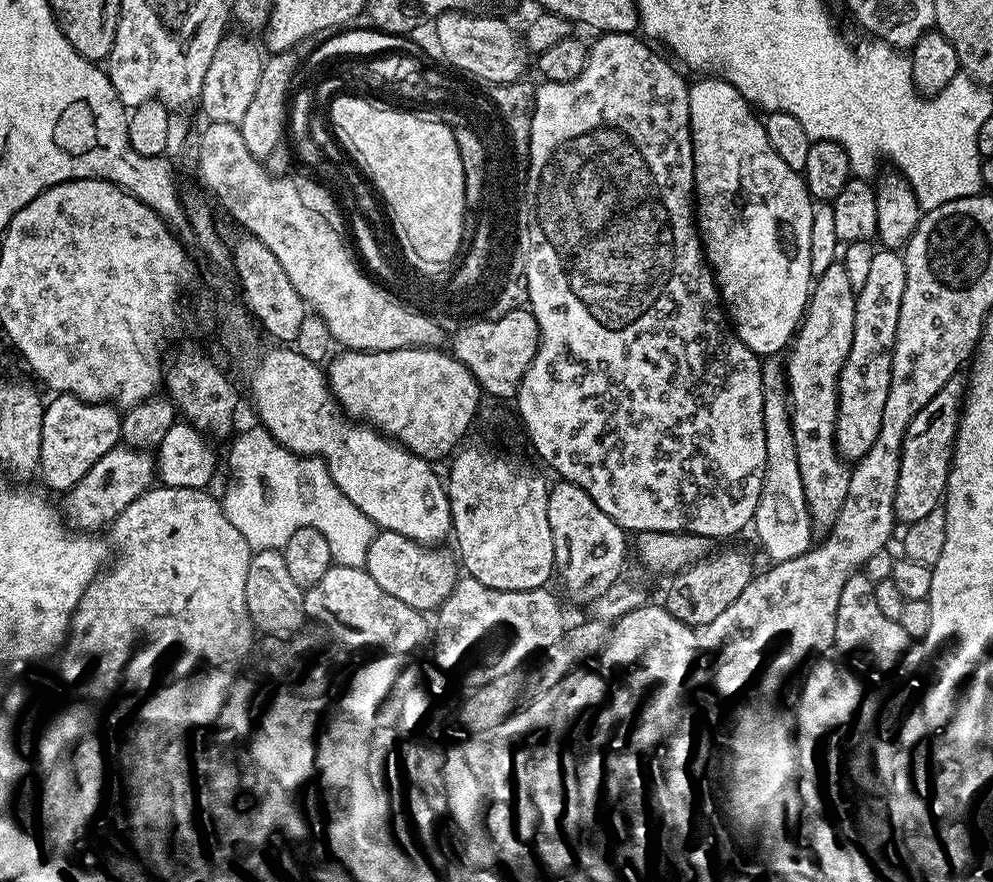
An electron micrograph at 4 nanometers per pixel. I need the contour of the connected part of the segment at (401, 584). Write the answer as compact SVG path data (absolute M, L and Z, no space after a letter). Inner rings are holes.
M380 530L372 539L366 567L370 578L374 578L386 594L394 594L394 598L406 602L406 606L414 606L414 610L432 614L440 609L446 598L450 598L458 579L457 557L446 549L444 546L419 544L402 534Z

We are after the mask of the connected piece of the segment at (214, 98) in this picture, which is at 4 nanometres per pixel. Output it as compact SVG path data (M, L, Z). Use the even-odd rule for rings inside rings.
M226 34L218 42L218 50L214 50L214 58L210 58L210 70L206 70L206 82L202 82L202 94L199 107L204 107L207 118L214 124L239 125L250 102L254 98L254 90L258 90L260 75L264 69L264 60L260 52L251 44L244 34L232 36Z

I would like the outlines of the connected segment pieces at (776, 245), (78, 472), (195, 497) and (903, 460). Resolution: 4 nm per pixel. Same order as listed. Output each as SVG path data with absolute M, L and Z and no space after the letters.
M700 78L697 84L693 83L688 90L688 105L690 106L690 126L692 127L692 157L694 158L694 182L696 183L694 189L694 215L698 225L698 231L700 233L700 243L703 247L705 257L711 267L713 276L716 277L716 286L720 290L720 299L726 309L726 315L735 331L736 336L743 342L744 345L751 352L755 352L757 356L761 358L767 358L780 353L783 353L785 349L789 347L790 341L796 335L796 329L800 327L801 320L804 319L804 310L808 306L808 294L812 291L812 285L814 283L814 277L810 270L810 226L812 225L812 210L814 207L814 201L812 195L808 193L808 187L804 184L803 175L794 170L790 170L790 166L786 166L786 162L782 162L782 158L778 158L778 154L774 154L774 146L770 146L770 138L766 138L766 130L764 129L764 121L754 111L753 105L749 104L744 99L742 94L738 94L738 90L733 84L729 84L727 80L721 80L719 78Z
M65 392L53 395L44 405L42 414L42 446L40 447L41 476L54 491L67 494L73 486L106 454L121 443L121 409L107 403L91 404Z
M153 486L143 492L122 514L118 514L110 525L110 548L114 553L107 570L101 571L96 579L90 581L88 589L82 594L78 606L68 625L68 639L62 649L64 672L72 680L81 680L84 688L92 696L116 696L119 692L144 692L148 694L165 672L176 680L184 680L199 664L209 664L212 668L224 668L236 664L243 656L247 657L254 643L252 619L246 610L246 570L250 570L253 549L242 538L242 533L226 518L223 503L211 496L211 491L203 488L166 488Z
M957 374L914 414L914 422L906 430L906 438L900 451L900 469L896 486L896 518L907 526L926 518L930 510L941 507L944 491L948 489L948 471L952 465L952 447L960 425L960 410L964 407L966 380Z

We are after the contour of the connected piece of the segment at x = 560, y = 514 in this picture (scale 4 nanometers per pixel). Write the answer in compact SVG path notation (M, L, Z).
M557 479L555 483L549 487L546 506L546 514L550 518L550 534L554 534L554 558L556 559L554 572L557 577L561 576L564 579L564 588L574 599L589 602L598 598L613 583L621 579L624 551L627 548L629 551L630 544L629 541L628 544L624 541L626 539L624 529L618 527L609 516L602 514L602 510L598 510L594 498L590 498L586 490L582 490L577 484L570 483L569 480Z

